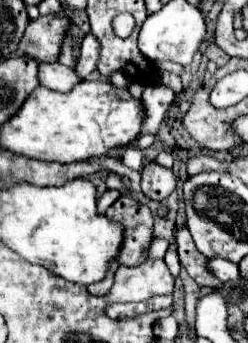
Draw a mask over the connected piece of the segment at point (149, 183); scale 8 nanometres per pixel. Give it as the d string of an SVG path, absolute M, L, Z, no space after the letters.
M149 161L141 169L141 175L143 175L143 179L141 179L143 193L153 201L165 201L177 183L173 171L167 167L161 167L155 161Z

